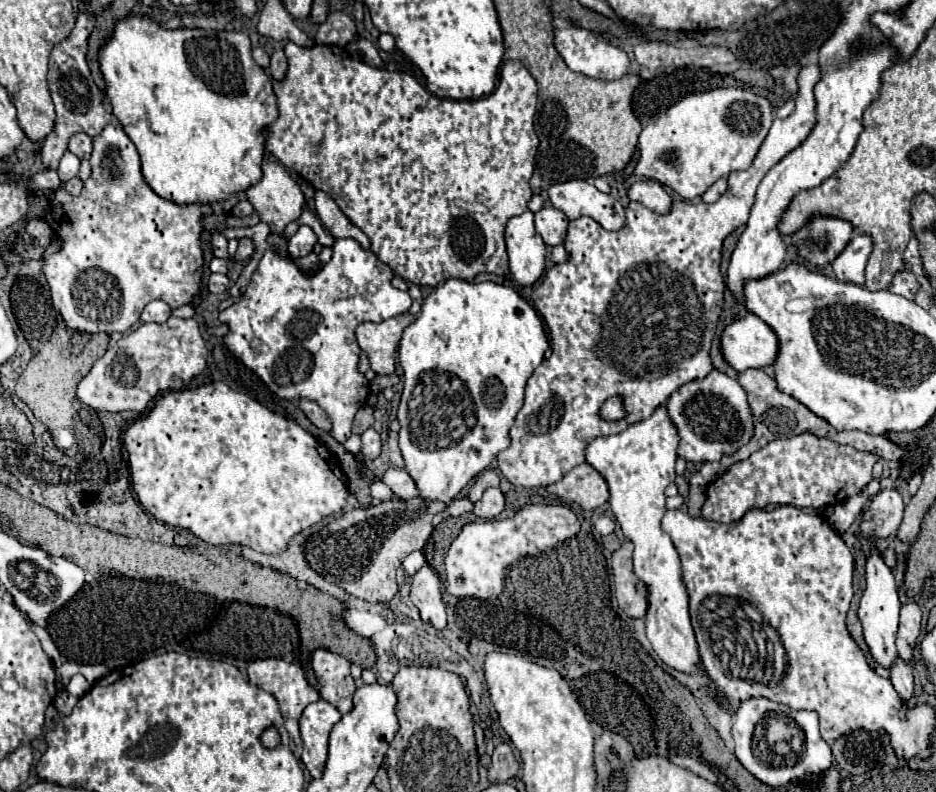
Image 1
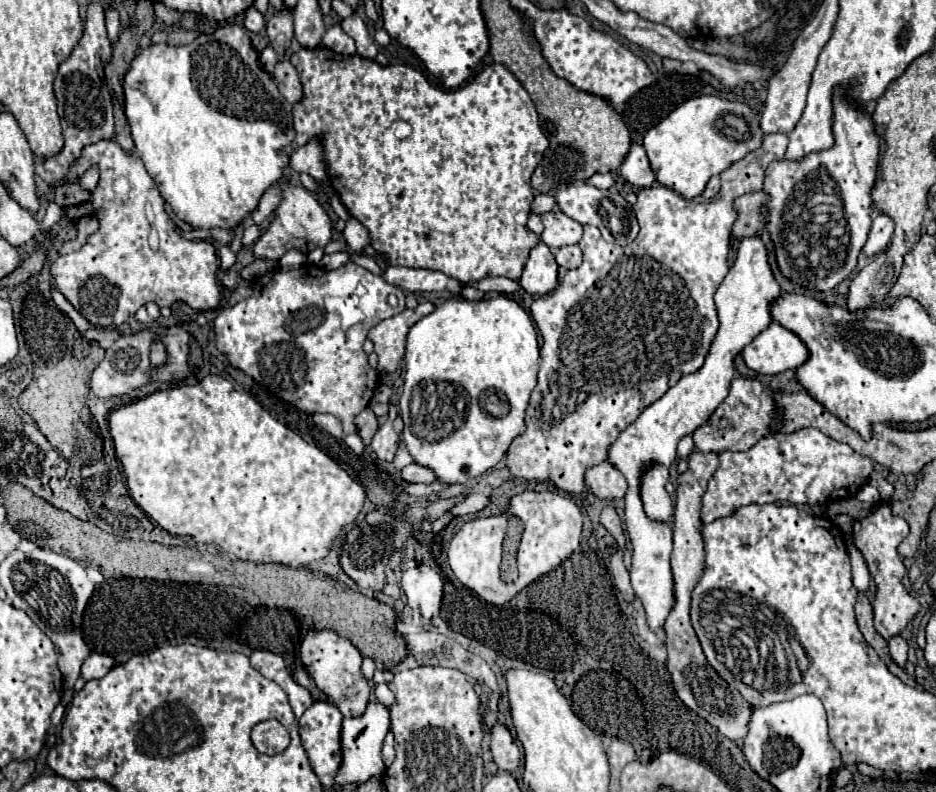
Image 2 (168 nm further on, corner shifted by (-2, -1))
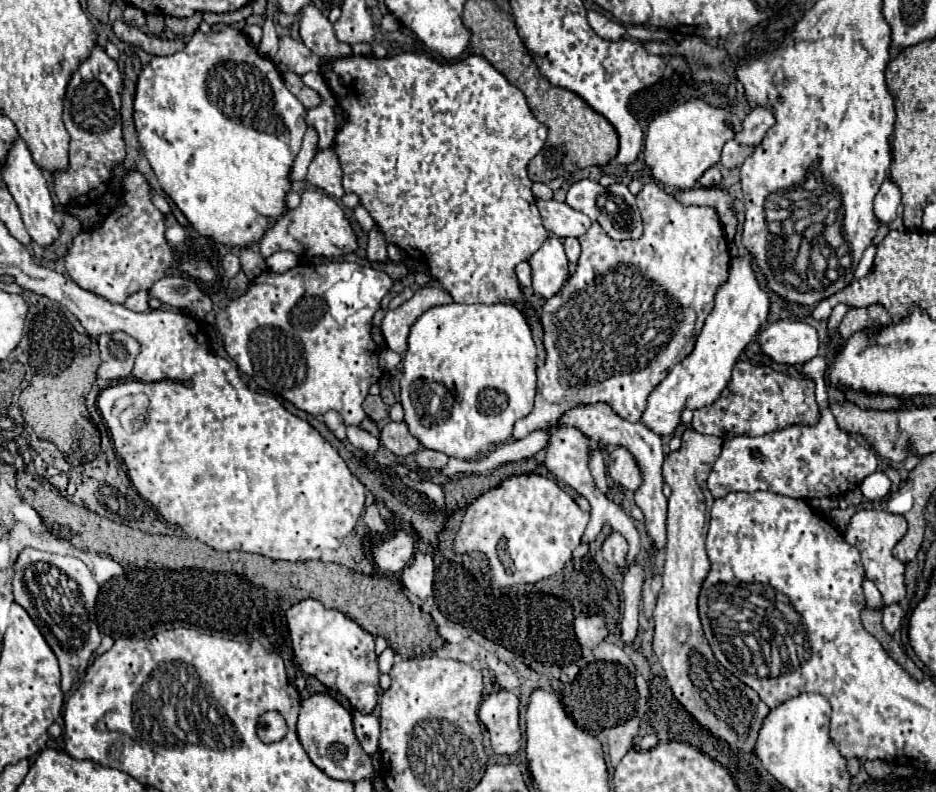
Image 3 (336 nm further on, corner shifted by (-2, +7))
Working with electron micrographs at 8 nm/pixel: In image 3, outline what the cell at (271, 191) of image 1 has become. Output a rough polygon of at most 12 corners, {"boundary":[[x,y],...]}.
{"boundary":[[321,190],[279,218],[259,254],[337,258],[357,248],[339,202]]}

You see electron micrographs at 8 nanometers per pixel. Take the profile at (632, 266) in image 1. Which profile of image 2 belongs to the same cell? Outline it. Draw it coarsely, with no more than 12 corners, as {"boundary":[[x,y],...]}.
{"boundary":[[643,188],[625,248],[585,226],[583,264],[531,304],[543,336],[523,480],[585,472],[717,334],[733,200]]}

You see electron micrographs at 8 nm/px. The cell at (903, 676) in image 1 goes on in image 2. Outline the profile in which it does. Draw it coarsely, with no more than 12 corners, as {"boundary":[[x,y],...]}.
{"boundary":[[903,636],[889,640],[891,658],[905,668],[907,642]]}

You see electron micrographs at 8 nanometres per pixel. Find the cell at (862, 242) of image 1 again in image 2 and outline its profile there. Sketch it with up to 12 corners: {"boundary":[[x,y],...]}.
{"boundary":[[875,214],[869,240],[863,252],[867,256],[881,252],[893,234],[893,220]]}

